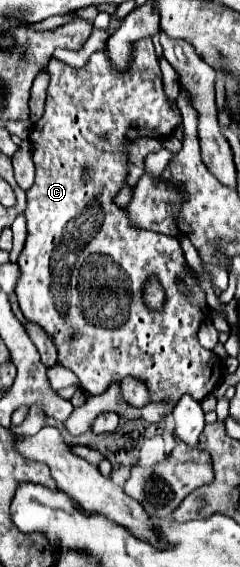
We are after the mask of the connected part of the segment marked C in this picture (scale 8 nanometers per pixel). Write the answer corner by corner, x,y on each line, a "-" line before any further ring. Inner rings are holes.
152,39
134,43
130,63
122,71
110,65
106,49
94,53
82,69
72,69
54,57
46,69
50,71
46,109
42,119
30,129
36,181
26,191
28,205
24,217
28,221
28,239
18,257
22,275
16,287
20,309
54,337
58,363
68,367
78,377
80,387
90,395
100,395
112,381
132,375
144,379
152,401
172,399
176,403
184,393
202,401
224,375
220,357
204,349
198,341
198,329
208,317
206,293
192,279
188,279
192,287
190,295
178,291
176,279
186,271
186,259
178,239
132,225
128,211
114,203
114,197
126,185
128,145
142,137
168,137
182,123
180,109
164,93
160,61
-
152,275
160,279
168,297
160,313
148,311
142,303
142,285

